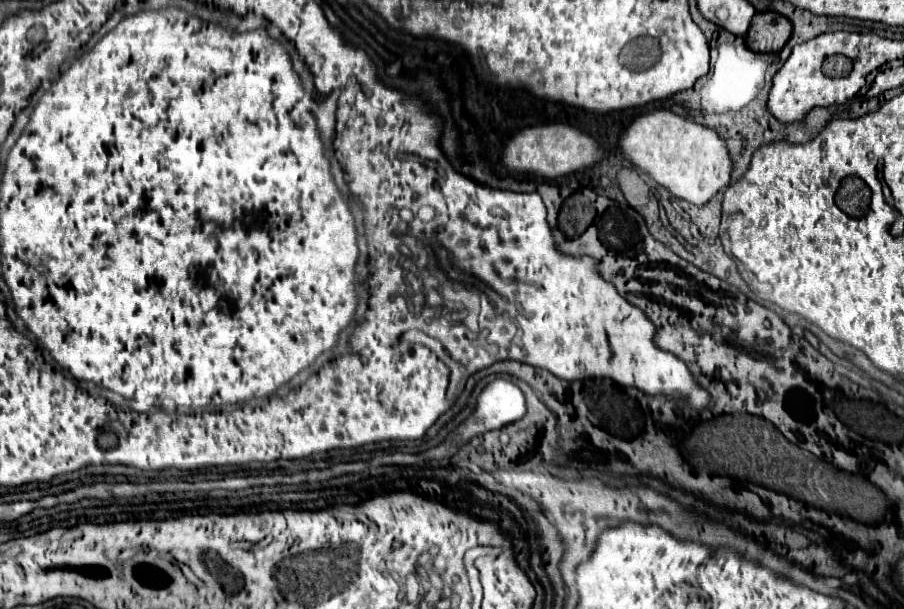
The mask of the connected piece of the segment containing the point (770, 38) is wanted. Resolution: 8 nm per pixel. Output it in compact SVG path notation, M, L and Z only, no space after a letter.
M758 12L746 34L746 44L754 52L780 52L792 36L792 22L782 14Z

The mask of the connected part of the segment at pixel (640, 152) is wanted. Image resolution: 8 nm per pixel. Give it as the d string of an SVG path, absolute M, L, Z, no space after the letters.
M660 108L636 117L620 140L624 156L632 166L650 174L674 196L692 204L706 204L730 180L732 162L724 140L716 130L704 128L692 120Z

